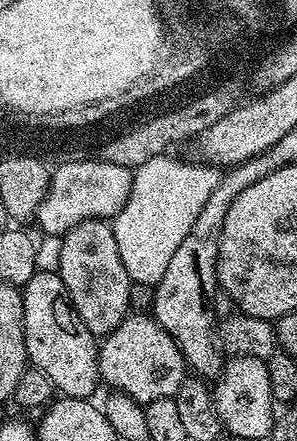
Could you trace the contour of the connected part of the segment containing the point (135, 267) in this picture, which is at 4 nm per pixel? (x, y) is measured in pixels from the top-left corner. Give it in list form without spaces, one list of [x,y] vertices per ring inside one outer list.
[[[166,154],[153,157],[145,161],[145,165],[134,168],[133,185],[129,193],[129,201],[123,206],[127,211],[127,223],[123,223],[120,215],[113,220],[115,229],[115,240],[117,249],[121,253],[121,261],[125,261],[125,269],[129,273],[132,283],[143,282],[151,287],[155,286],[153,277],[157,277],[157,265],[153,259],[157,257],[157,251],[171,251],[171,249],[139,249],[135,243],[149,243],[147,235],[153,227],[157,229],[157,219],[163,219],[161,227],[167,227],[167,241],[163,241],[161,247],[173,247],[173,243],[181,241],[181,237],[189,234],[189,228],[193,225],[193,217],[201,213],[205,201],[209,201],[209,193],[217,189],[220,168],[215,165],[208,165],[206,162],[199,163],[178,163],[175,159],[167,159]]]

